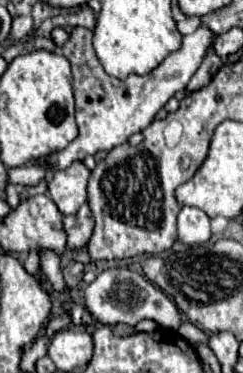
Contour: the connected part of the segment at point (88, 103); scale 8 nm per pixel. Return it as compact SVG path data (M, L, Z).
M199 25L195 33L183 37L183 45L179 51L171 53L157 69L147 75L131 75L125 81L117 77L109 77L105 69L99 65L93 49L93 31L75 27L71 31L69 41L61 47L63 55L69 59L73 67L73 85L75 85L75 107L77 107L77 125L79 135L77 139L67 145L67 149L59 153L51 153L45 159L35 159L31 163L45 163L53 171L67 169L73 161L83 161L87 155L95 155L97 151L111 151L113 147L125 143L131 135L143 131L153 117L163 109L163 105L181 89L187 87L189 79L193 77L195 69L199 69L201 61L205 59L209 47L215 41L215 33L205 25Z

